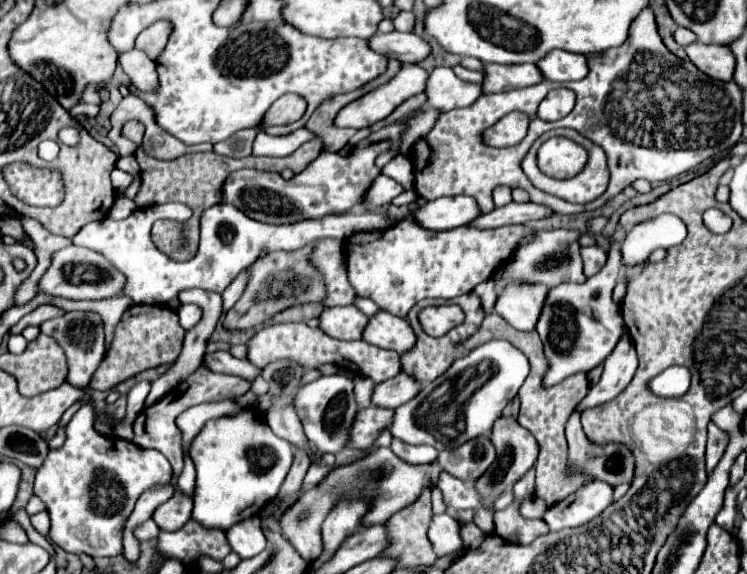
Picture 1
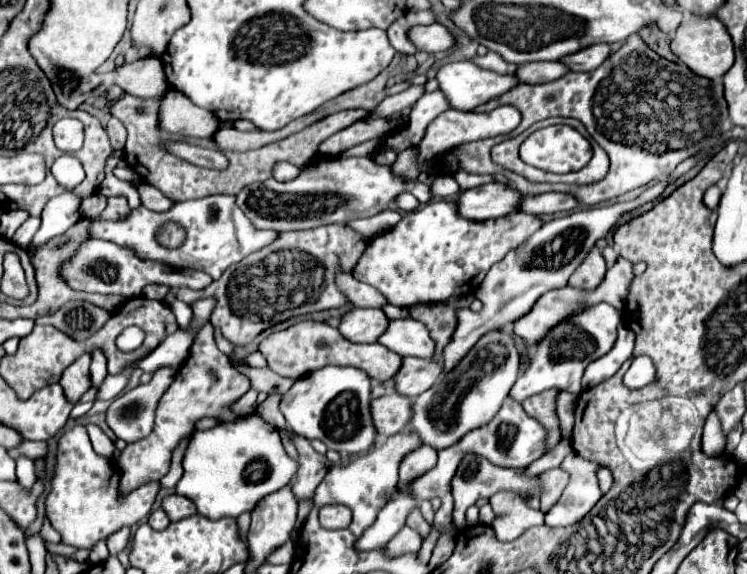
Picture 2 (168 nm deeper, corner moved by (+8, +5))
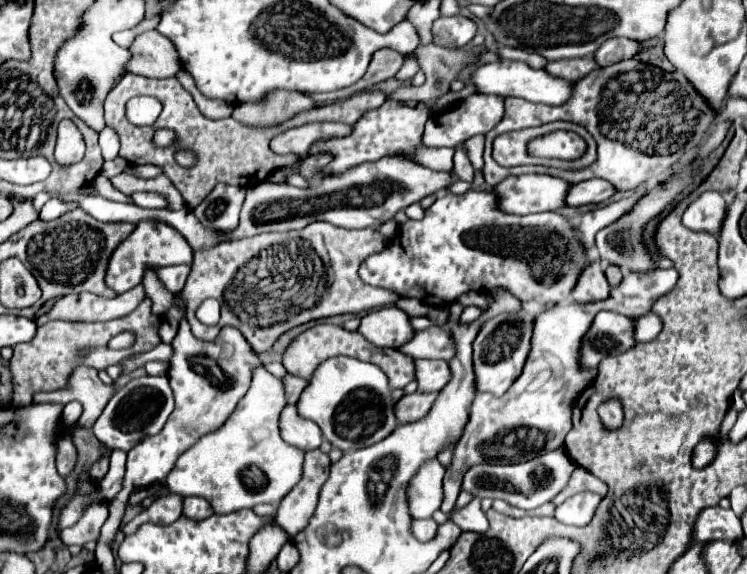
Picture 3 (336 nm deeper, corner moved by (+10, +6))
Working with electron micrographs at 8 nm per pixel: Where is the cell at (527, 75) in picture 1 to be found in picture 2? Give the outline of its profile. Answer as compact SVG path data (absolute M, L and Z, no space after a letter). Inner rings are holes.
M529 61L525 65L519 65L519 69L515 71L515 77L521 77L521 83L547 83L547 81L555 81L561 75L567 73L567 67L563 63L549 63L549 61Z

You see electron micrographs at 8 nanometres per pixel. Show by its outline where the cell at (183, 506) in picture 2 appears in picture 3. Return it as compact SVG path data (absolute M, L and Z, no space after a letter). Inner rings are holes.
M199 496L185 498L183 516L191 518L191 520L203 520L203 518L207 518L211 514L213 514L213 508L211 508L211 504L205 498L199 498Z

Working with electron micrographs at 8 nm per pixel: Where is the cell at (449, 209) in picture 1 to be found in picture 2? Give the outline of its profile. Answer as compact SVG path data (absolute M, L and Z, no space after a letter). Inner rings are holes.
M489 183L463 191L455 203L461 217L471 221L485 221L517 211L519 201L521 193L517 189L501 183Z

